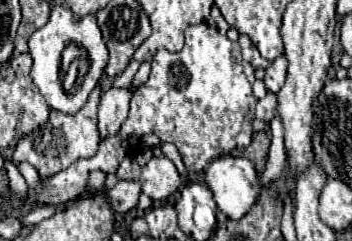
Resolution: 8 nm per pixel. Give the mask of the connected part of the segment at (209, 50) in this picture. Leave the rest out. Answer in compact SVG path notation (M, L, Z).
M206 23L188 27L184 31L186 43L182 51L170 53L158 49L152 57L148 81L136 89L130 103L128 119L124 121L118 135L108 137L100 143L100 149L90 159L80 159L68 169L52 175L46 181L46 187L38 183L38 173L30 163L18 163L18 171L30 187L36 187L40 203L66 203L76 199L88 183L88 173L100 169L104 173L116 173L124 155L138 151L142 135L154 133L162 141L174 143L180 151L180 157L188 173L200 173L212 159L232 153L234 149L244 149L252 139L252 121L256 99L252 95L255 69L242 59L240 45L230 41L218 29L208 27Z

